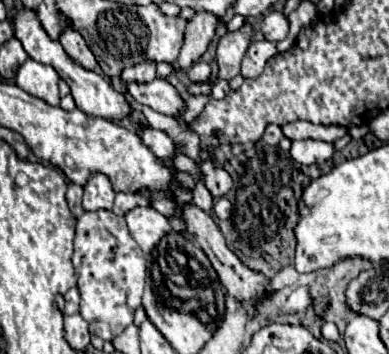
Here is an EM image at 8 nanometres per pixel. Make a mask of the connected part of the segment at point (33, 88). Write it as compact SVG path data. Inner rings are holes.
M27 60L17 72L17 86L25 92L49 102L51 106L59 104L59 74L41 62Z

